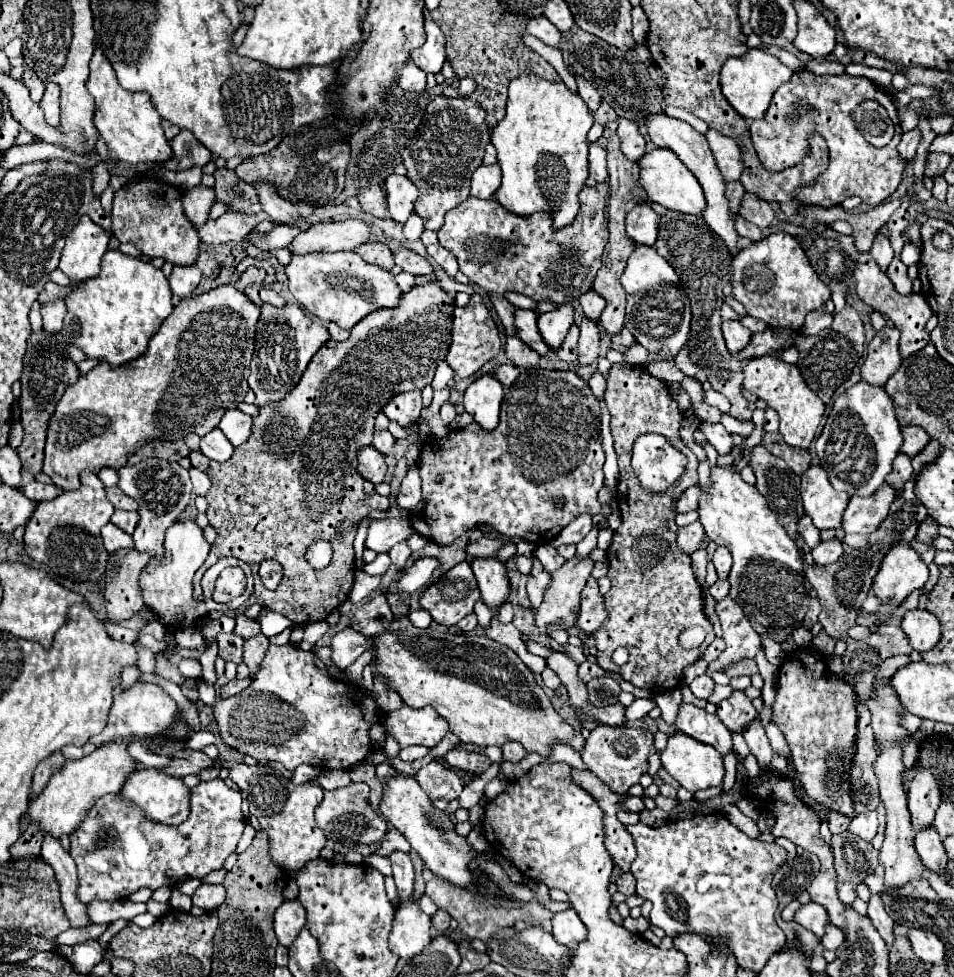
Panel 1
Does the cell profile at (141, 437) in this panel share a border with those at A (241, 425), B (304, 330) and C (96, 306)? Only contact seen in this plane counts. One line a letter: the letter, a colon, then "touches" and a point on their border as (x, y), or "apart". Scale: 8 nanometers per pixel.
A: touches (223, 413)
B: touches (253, 348)
C: touches (145, 349)

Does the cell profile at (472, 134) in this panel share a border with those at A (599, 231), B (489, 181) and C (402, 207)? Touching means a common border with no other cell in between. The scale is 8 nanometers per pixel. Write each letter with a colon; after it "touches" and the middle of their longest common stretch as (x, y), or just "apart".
A: touches (450, 210)
B: touches (471, 179)
C: touches (417, 191)

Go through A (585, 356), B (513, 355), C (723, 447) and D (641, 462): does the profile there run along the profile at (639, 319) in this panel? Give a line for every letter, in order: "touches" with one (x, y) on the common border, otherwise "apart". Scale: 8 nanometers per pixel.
A: apart
B: apart
C: apart
D: apart

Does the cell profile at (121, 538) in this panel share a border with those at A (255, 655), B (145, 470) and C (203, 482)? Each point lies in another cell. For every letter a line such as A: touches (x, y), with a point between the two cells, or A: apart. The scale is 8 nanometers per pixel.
A: apart
B: touches (133, 541)
C: apart

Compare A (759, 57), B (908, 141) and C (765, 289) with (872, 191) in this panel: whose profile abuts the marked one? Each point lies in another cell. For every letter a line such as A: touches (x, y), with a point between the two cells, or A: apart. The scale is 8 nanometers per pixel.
A: touches (771, 99)
B: touches (897, 150)
C: apart

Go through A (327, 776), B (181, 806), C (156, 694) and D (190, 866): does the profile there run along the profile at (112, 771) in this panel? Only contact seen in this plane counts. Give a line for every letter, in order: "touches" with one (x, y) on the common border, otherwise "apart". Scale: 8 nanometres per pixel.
A: apart
B: touches (126, 780)
C: touches (119, 739)
D: touches (91, 808)

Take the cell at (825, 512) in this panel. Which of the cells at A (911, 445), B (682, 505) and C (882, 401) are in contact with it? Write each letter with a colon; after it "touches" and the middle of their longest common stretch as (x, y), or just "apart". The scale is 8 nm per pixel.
A: apart
B: apart
C: touches (830, 484)

